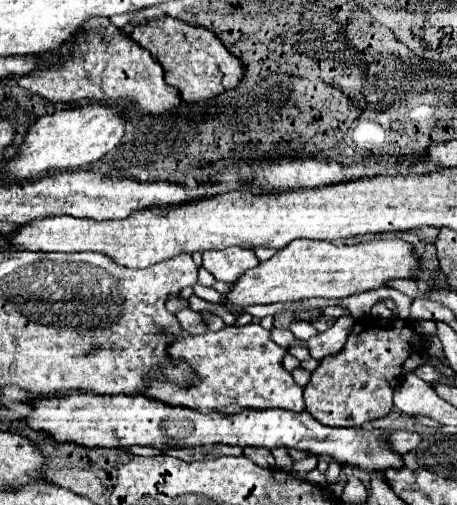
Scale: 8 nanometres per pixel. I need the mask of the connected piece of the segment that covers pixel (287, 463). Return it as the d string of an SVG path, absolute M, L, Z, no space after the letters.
M275 447L275 449L271 449L271 455L275 457L277 469L291 471L293 461L289 459L289 455L287 455L287 449L285 449L285 447Z

